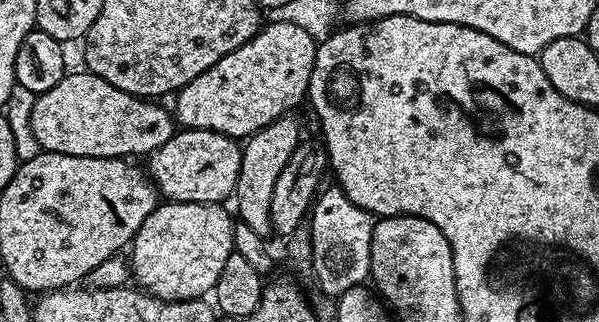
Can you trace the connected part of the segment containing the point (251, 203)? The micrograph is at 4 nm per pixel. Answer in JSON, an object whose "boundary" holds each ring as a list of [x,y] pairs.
{"boundary":[[[296,115],[280,116],[275,118],[263,130],[244,141],[241,150],[241,165],[237,179],[237,212],[240,223],[251,226],[259,235],[268,237],[271,232],[269,219],[271,218],[271,194],[275,190],[275,182],[279,182],[279,174],[283,174],[283,166],[287,166],[287,158],[297,149],[303,139],[301,124]]]}

